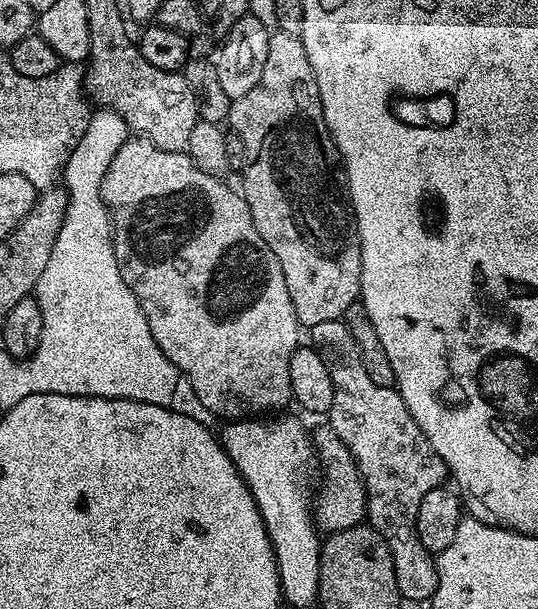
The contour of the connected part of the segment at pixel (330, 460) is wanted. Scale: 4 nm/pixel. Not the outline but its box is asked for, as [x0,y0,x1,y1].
[312,424,368,535]

